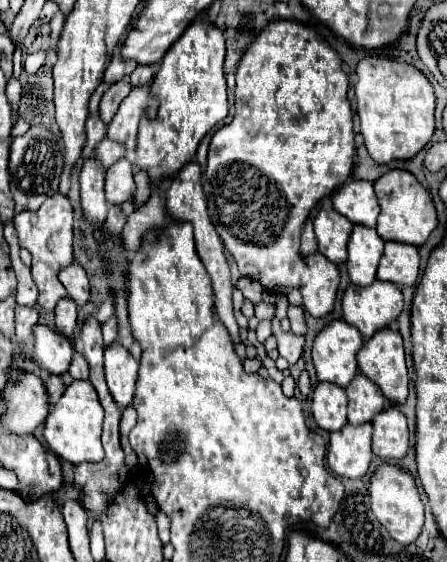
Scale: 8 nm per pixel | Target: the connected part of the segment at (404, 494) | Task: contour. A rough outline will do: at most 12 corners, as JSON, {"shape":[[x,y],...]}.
{"shape":[[377,466],[371,510],[393,540],[411,544],[423,504],[409,472]]}

